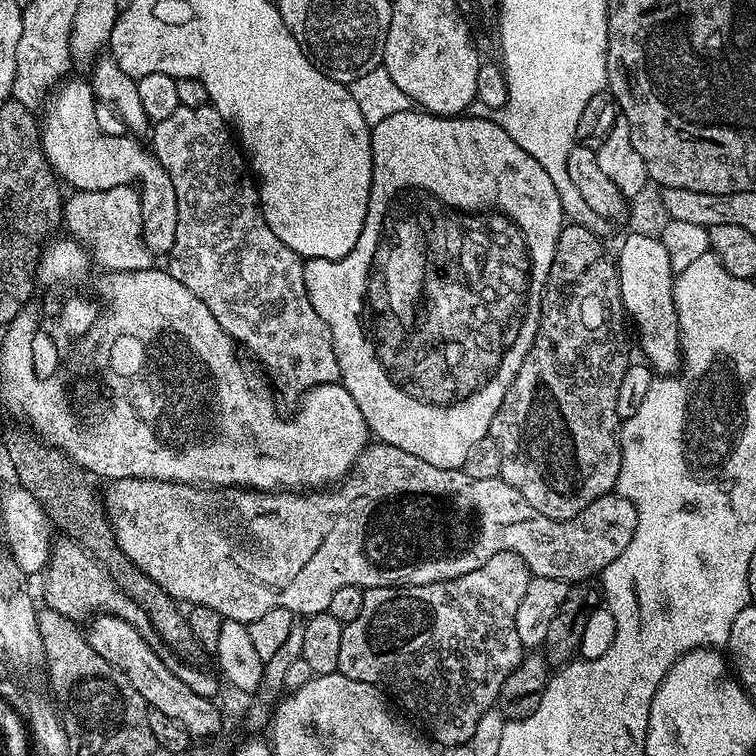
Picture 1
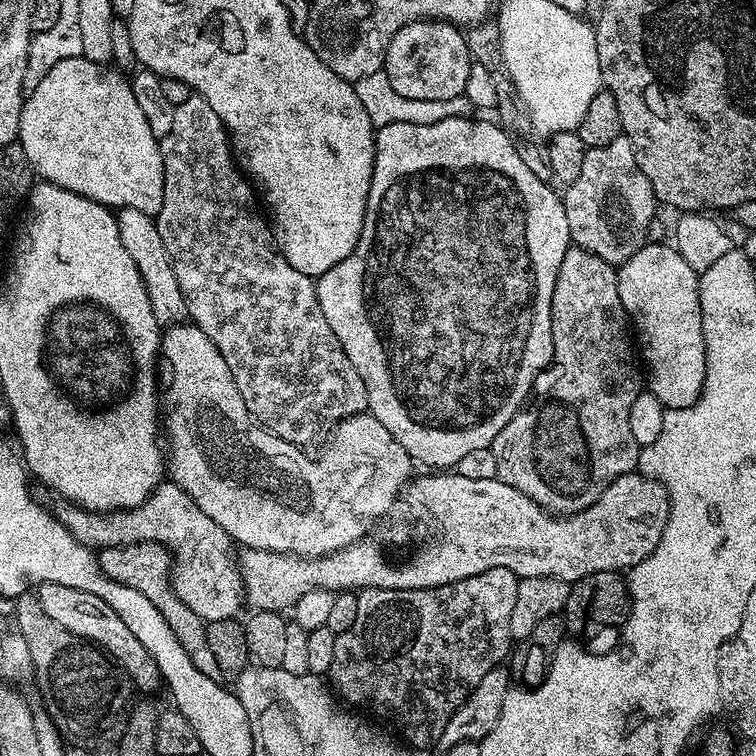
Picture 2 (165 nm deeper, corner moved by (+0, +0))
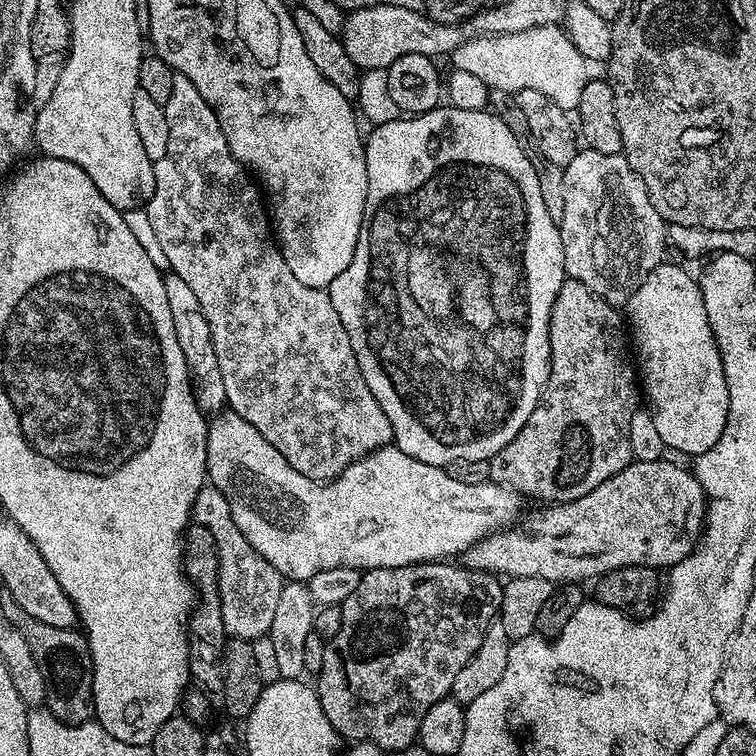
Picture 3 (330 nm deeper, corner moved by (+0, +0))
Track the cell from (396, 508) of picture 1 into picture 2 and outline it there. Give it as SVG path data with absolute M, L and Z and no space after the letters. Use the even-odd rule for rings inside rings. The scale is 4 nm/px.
M440 470L435 474L428 475L432 476L417 475L409 480L404 485L394 507L372 525L371 532L367 532L358 542L354 542L337 552L332 552L329 556L305 558L302 556L287 556L281 552L267 552L257 548L244 548L238 556L238 567L240 575L244 577L244 598L247 607L257 612L283 613L285 611L284 608L291 609L295 606L298 598L302 598L302 594L307 594L310 590L318 590L319 588L327 588L329 590L359 590L362 588L410 590L411 588L433 588L434 586L442 586L450 582L458 582L462 578L470 578L474 574L482 574L491 568L509 568L515 576L521 578L525 576L553 576L554 578L562 578L569 582L586 578L586 574L631 570L635 564L642 562L652 553L654 546L658 546L658 542L662 538L662 530L666 530L666 522L670 514L667 490L654 478L644 476L638 470L630 474L622 474L622 478L610 482L610 486L606 486L606 490L602 490L598 502L586 506L586 510L582 510L578 514L567 518L554 516L551 512L544 511L533 500L526 498L526 494L514 490L514 486L506 486L506 482L501 480L464 478L452 470Z

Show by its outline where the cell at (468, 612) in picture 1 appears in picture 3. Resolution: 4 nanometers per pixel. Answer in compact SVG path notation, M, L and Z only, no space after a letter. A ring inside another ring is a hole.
M433 562L431 564L398 566L397 568L369 568L361 575L358 590L354 590L354 594L350 594L350 598L346 598L340 605L342 630L338 630L338 634L334 634L334 638L327 641L322 670L315 677L314 687L322 702L322 710L326 714L326 718L330 718L330 726L334 726L336 733L345 741L377 744L388 754L413 747L420 735L420 723L426 710L430 710L430 706L434 706L434 702L445 699L451 693L454 678L458 678L462 666L466 666L466 662L470 662L470 658L474 658L478 646L482 646L482 638L486 634L489 624L497 619L504 589L501 581L493 573L475 572L473 568L457 564L456 562Z

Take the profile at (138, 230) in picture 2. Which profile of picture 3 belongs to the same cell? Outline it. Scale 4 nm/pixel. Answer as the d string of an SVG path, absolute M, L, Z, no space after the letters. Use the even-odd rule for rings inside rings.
M165 275L164 285L166 302L170 302L170 318L174 318L174 334L178 338L178 346L182 346L182 358L186 358L196 404L205 414L219 414L225 411L228 399L226 382L222 382L222 370L218 366L218 354L214 354L214 342L210 338L210 322L206 322L206 314L202 314L202 306L198 306L194 290L190 290L180 276Z

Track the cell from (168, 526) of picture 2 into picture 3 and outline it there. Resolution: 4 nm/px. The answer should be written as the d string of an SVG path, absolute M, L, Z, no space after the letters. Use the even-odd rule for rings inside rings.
M205 483L192 507L192 520L206 526L210 534L218 542L218 586L222 602L222 622L229 637L237 640L254 641L260 636L267 636L270 622L274 622L274 610L278 603L278 594L282 594L285 581L278 570L246 542L246 534L238 530L234 522L234 514L230 514L230 502L226 502L226 494L213 484Z

